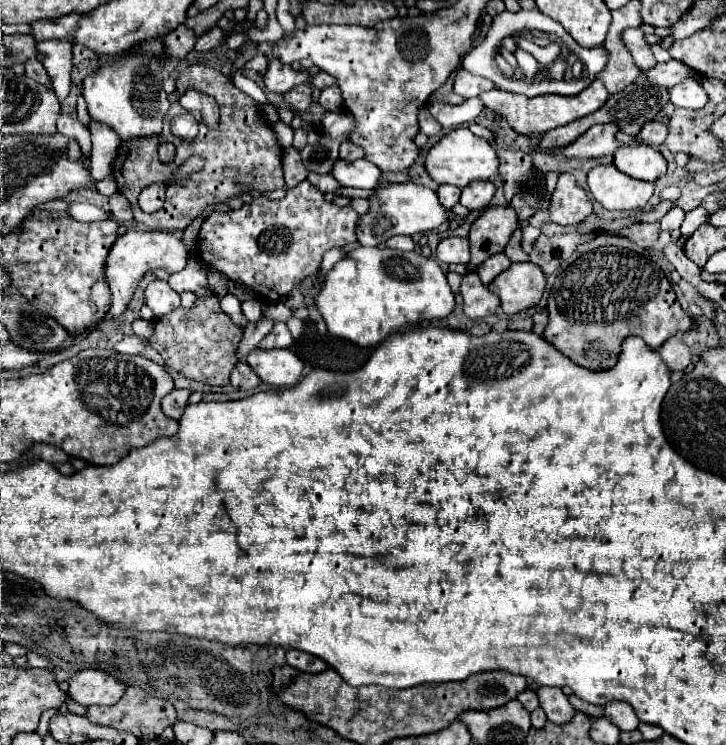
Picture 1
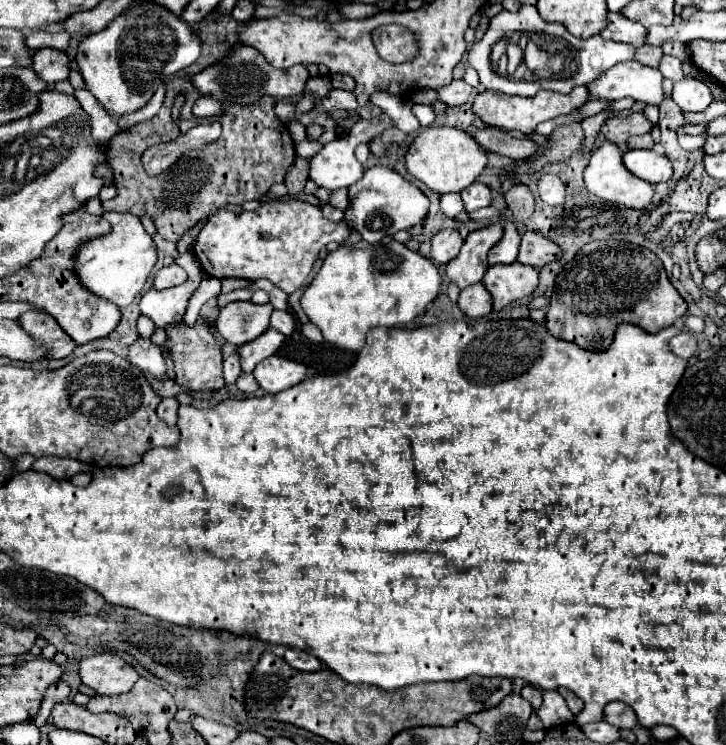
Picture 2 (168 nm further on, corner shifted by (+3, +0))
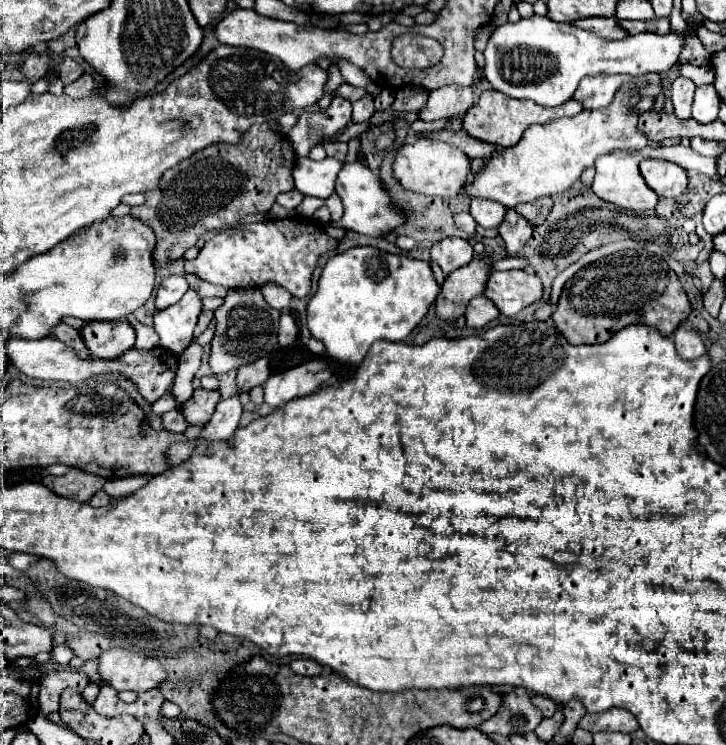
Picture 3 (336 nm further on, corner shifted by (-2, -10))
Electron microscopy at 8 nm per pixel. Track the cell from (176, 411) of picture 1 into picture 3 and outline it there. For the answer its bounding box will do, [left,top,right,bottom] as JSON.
[162,409,188,433]

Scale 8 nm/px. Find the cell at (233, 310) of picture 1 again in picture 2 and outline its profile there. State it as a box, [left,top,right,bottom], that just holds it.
[215,301,271,347]

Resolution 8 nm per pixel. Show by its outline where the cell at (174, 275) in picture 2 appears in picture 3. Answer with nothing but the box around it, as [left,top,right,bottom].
[156,275,188,309]

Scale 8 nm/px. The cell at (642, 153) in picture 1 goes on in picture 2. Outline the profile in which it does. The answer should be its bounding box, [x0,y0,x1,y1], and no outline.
[623,149,673,185]

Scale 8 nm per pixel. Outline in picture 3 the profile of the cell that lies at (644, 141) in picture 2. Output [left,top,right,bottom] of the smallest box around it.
[466,87,648,209]

